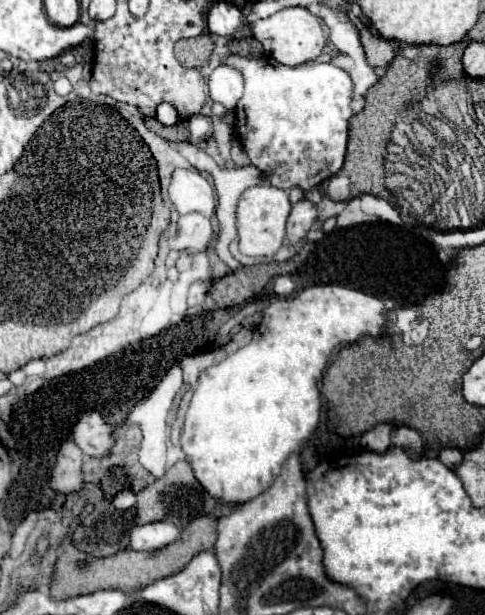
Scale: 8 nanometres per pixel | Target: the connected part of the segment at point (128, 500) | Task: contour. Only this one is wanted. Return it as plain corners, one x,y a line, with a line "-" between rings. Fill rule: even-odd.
125,486
119,494
115,494
115,498
113,498
113,506
117,508
117,510
131,510
133,508
133,504
137,502
137,494
133,492
133,488
131,486

